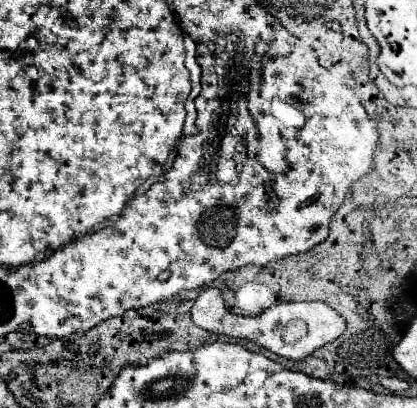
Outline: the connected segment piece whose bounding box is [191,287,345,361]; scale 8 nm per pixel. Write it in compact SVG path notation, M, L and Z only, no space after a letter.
M207 287L197 297L195 305L191 307L191 319L197 327L207 329L215 335L227 335L235 339L247 339L257 343L259 347L291 359L291 361L303 361L309 357L309 353L317 351L319 347L335 341L345 331L345 321L341 315L337 315L329 305L321 301L311 303L279 303L259 317L239 317L225 309L221 291L215 287Z

